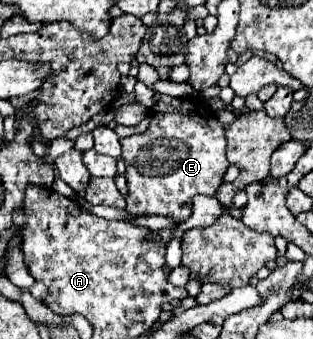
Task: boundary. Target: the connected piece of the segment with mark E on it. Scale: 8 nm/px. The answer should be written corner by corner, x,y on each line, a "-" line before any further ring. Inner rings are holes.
159,95
153,107
147,131
119,139
121,157
125,161
125,177
129,185
127,213
133,215
167,215
175,221
191,217
193,197
213,197
223,183
223,173
229,167
225,157
225,137
221,121
201,99
177,99

